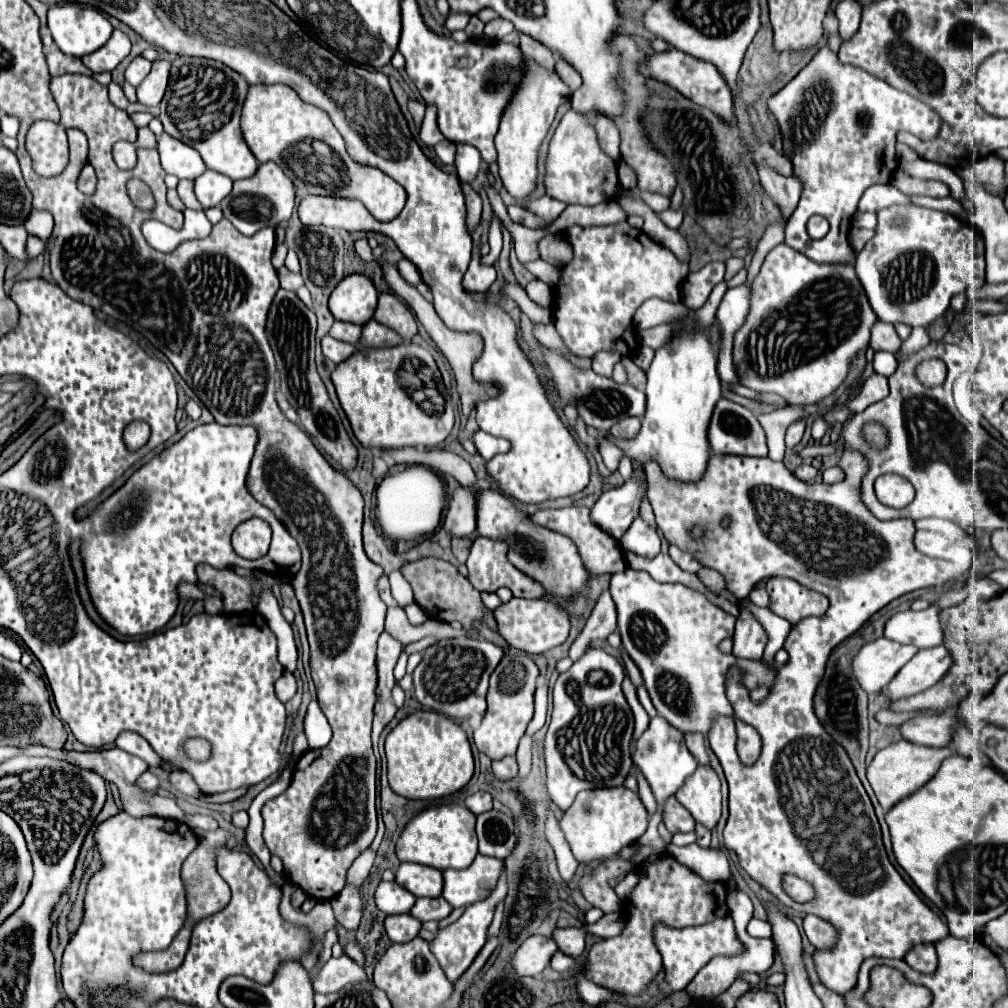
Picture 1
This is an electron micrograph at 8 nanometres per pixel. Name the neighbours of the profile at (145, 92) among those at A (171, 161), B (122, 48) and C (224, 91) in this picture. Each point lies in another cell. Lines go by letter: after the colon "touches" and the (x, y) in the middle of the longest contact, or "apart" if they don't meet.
A: apart
B: apart
C: touches (168, 82)

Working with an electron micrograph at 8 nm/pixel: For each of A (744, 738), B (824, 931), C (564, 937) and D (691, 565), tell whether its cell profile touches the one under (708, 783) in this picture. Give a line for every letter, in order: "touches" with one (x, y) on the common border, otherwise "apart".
A: apart
B: apart
C: apart
D: apart

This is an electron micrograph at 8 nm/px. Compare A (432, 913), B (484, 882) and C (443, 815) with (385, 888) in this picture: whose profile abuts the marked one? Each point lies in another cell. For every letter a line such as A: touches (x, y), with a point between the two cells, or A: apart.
A: touches (413, 905)
B: apart
C: apart

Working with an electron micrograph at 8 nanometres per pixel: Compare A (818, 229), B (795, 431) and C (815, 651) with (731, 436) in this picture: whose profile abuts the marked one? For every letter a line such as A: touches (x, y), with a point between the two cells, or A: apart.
A: apart
B: apart
C: touches (737, 454)

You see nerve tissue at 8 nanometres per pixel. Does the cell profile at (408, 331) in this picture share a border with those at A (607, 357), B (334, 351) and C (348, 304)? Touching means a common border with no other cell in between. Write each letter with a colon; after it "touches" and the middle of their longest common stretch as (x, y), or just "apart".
A: apart
B: apart
C: touches (377, 303)

